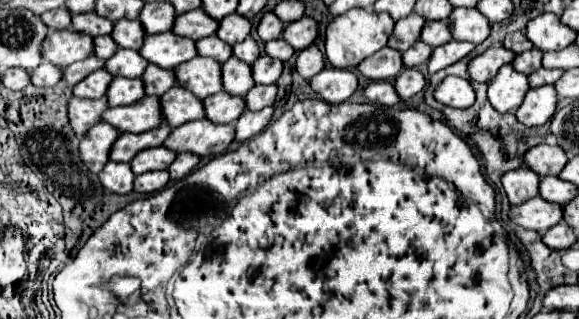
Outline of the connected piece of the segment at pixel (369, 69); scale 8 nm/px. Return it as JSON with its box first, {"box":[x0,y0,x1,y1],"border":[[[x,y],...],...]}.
{"box":[358,48,402,80],"border":[[[384,48],[378,50],[376,54],[368,56],[364,62],[360,62],[358,72],[368,78],[368,80],[388,80],[388,78],[396,78],[402,70],[402,62],[400,62],[400,52],[392,50],[392,48]]]}

